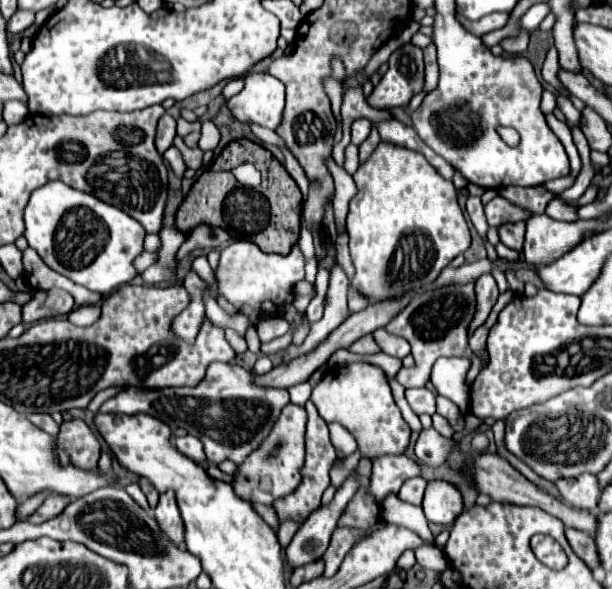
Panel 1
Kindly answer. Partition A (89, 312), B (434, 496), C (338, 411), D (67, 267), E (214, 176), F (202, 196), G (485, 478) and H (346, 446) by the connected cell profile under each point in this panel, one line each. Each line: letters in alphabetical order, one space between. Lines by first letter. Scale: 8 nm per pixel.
A
B
C
D
E F
G
H

